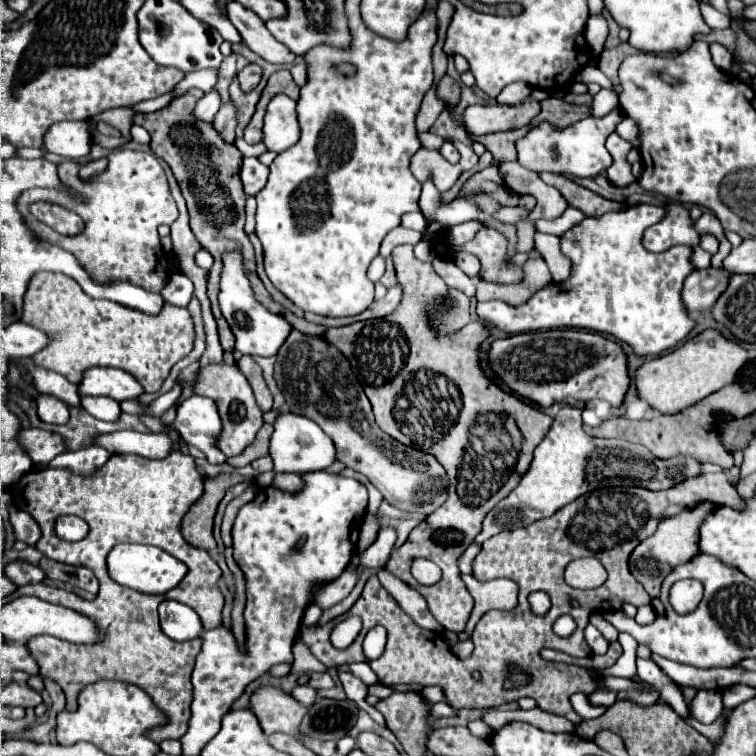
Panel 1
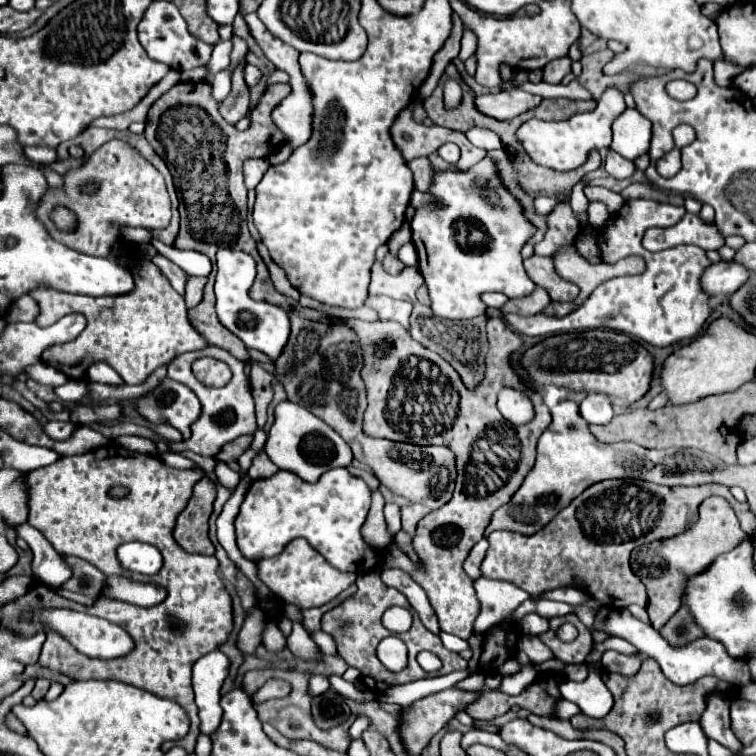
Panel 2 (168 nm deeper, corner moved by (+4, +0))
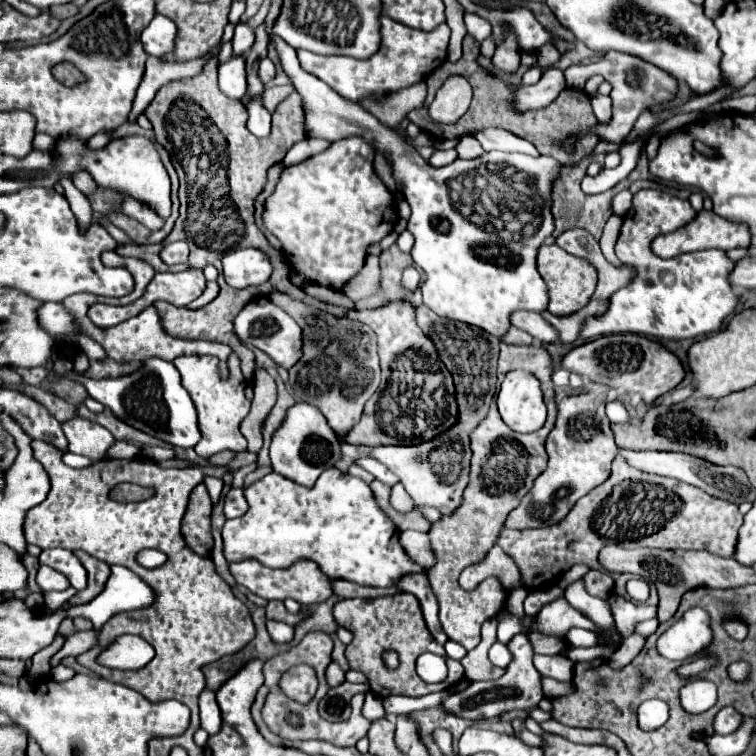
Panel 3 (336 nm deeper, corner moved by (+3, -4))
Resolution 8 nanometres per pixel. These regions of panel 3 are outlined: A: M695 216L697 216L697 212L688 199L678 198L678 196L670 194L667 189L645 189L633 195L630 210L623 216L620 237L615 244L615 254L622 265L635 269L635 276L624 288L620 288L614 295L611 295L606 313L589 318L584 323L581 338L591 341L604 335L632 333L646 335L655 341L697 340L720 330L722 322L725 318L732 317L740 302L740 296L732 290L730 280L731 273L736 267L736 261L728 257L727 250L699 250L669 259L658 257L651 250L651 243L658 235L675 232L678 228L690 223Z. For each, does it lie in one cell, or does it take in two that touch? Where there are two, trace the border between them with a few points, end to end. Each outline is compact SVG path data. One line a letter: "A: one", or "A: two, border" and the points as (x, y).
A: one

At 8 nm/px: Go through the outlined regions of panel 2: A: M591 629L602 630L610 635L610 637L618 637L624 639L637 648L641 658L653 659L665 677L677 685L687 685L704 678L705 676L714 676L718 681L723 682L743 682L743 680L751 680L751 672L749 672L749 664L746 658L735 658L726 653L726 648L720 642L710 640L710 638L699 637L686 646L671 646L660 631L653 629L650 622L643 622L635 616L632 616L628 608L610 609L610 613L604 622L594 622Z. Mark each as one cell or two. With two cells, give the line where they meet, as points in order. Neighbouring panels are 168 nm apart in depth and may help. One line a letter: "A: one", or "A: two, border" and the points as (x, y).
A: one

